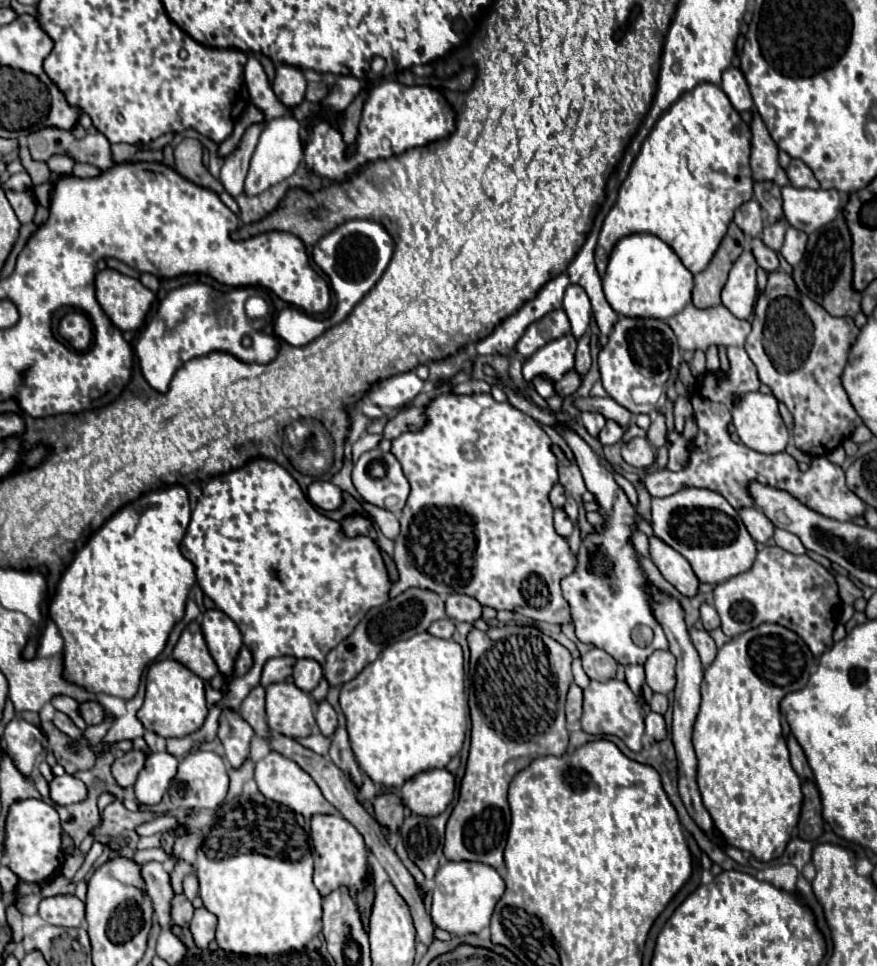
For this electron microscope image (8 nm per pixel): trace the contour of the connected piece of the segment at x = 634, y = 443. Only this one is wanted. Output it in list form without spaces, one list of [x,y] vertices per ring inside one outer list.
[[[635,437],[629,443],[623,443],[621,455],[623,455],[625,463],[629,463],[635,469],[645,469],[645,467],[653,465],[653,461],[655,461],[655,453],[645,437]]]

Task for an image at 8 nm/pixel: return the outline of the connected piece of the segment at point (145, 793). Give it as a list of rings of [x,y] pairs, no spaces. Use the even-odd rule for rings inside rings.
[[[165,751],[149,755],[133,787],[135,799],[145,807],[157,805],[175,773],[177,773],[177,759],[173,755]]]

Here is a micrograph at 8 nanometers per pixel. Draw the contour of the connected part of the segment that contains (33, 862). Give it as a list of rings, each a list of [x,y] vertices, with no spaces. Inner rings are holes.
[[[17,799],[9,807],[5,821],[5,841],[3,853],[9,857],[9,869],[23,883],[49,883],[51,875],[61,869],[63,851],[61,851],[61,819],[53,805],[41,799]]]

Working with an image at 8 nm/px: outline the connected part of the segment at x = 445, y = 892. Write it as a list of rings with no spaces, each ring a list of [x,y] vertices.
[[[447,861],[439,867],[435,889],[431,891],[433,923],[451,935],[477,935],[481,929],[489,927],[493,907],[501,899],[503,891],[505,883],[493,867],[477,861]]]

